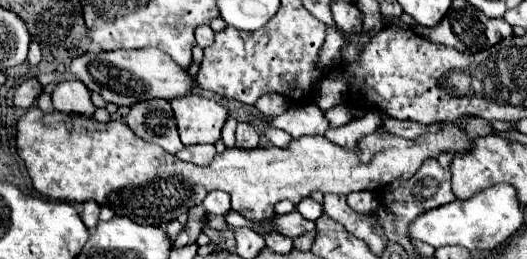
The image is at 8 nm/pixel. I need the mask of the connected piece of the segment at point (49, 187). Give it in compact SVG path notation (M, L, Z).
M33 106L27 114L23 114L17 122L17 152L25 160L27 172L37 192L49 196L53 200L63 202L85 202L93 198L101 206L109 206L117 216L127 216L139 224L165 224L177 220L181 214L187 214L193 206L201 204L211 190L223 190L231 196L231 206L235 212L245 216L247 220L261 220L275 216L275 204L281 200L291 200L299 204L311 192L319 190L323 194L351 194L359 190L375 190L393 182L395 178L411 178L423 164L423 160L439 156L443 150L463 152L467 150L469 136L459 126L443 126L439 134L425 134L415 140L407 140L401 136L377 136L369 134L359 140L359 152L351 152L331 144L323 136L303 136L301 140L293 140L289 148L253 148L253 150L225 150L217 154L211 166L195 166L191 162L183 162L173 154L167 154L163 148L149 144L135 136L125 122L109 120L97 122L95 118L87 118L83 114L65 114L65 112L41 112Z

